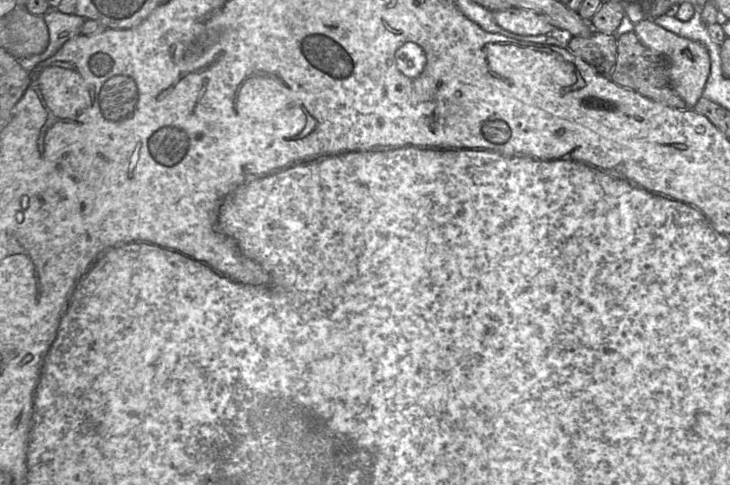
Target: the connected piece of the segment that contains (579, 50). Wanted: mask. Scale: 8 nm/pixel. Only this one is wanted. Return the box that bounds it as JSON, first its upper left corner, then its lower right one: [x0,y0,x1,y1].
[567,31,617,77]

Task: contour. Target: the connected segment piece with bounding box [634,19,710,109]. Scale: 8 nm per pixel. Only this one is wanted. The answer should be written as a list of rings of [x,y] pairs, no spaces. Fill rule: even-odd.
[[[644,19],[636,23],[634,32],[643,45],[667,59],[670,84],[673,90],[685,101],[688,108],[693,109],[702,97],[710,71],[710,58],[706,47],[700,42],[678,36],[658,26],[652,19]]]

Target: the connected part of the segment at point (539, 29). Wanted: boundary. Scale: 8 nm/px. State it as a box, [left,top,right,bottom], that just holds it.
[492,7,555,35]

